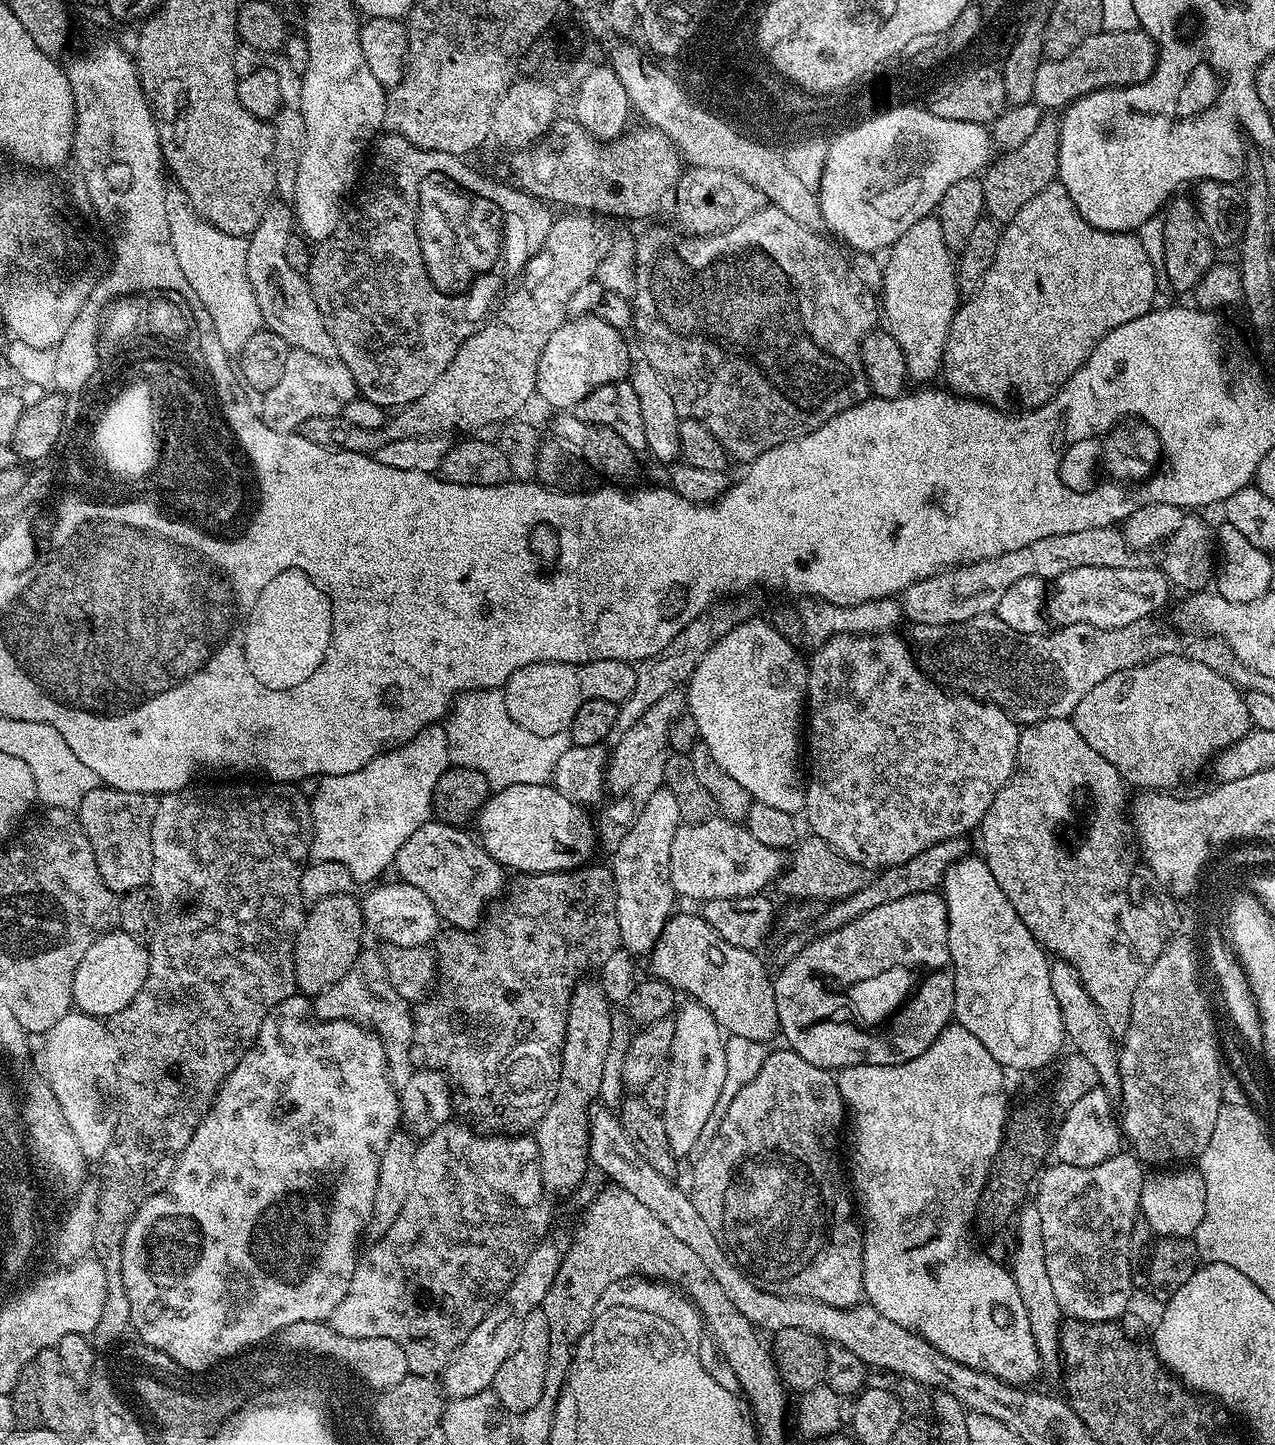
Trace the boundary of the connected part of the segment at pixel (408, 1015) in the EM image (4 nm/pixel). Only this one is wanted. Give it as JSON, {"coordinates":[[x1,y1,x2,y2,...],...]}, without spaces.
{"coordinates":[[361,951,357,960,326,990,311,997,312,1015,318,1020,352,1020,355,1024,363,1024,365,1028,372,1029,386,1050,388,1063,388,1077,397,1090,410,1082,414,1071,414,1049,412,1047,412,1034,414,1030,414,1012,409,1001,394,990,384,965,384,957,379,951]]}

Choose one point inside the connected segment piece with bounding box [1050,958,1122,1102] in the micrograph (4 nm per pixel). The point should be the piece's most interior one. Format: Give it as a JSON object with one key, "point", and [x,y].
{"point":[1084,1027]}

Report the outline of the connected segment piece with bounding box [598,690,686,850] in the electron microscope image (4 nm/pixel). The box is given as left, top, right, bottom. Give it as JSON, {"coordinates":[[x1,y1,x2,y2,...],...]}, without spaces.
{"coordinates":[[677,690,670,694,662,694,630,730,619,733,620,741,616,744,616,749,611,749,610,759,606,765,606,784,611,788,624,788,621,796,616,796,600,812,598,816,598,840,604,844,608,850,615,850,618,842,630,834,630,826,638,822,638,814,642,814,642,809,659,788,664,787,664,771,666,762,670,755,668,746,668,731,670,726,678,717,685,715,686,696,683,691]]}

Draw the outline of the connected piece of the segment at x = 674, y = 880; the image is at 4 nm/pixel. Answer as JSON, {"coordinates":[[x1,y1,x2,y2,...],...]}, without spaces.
{"coordinates":[[716,814,710,820,703,820,697,824,681,823,674,834,674,842,670,842,670,882,674,886,677,897,688,900,697,900,703,902,706,900,729,900,730,898,738,898,739,896,754,896,765,891,764,887,768,883,775,881,780,873,786,867,786,856,779,848,771,848,770,846,762,846,762,842,758,842,758,838,754,838,754,834,750,834,750,830,743,823,735,820,726,820,723,816]]}

